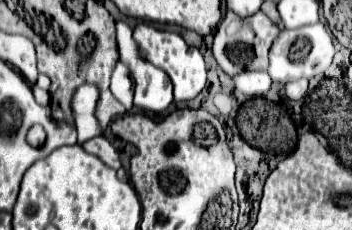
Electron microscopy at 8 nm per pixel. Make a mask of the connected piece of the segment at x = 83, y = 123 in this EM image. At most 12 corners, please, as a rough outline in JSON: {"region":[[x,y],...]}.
{"region":[[99,88],[75,90],[71,110],[79,144],[103,134],[95,108]]}

